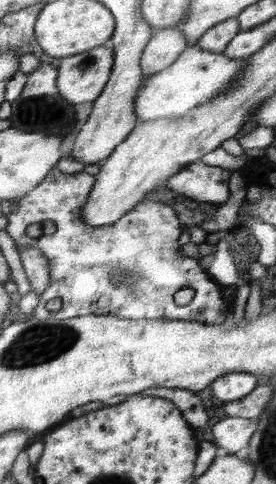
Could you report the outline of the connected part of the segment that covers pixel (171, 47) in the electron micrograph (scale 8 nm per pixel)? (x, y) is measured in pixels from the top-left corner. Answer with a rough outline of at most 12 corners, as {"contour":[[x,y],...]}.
{"contour":[[176,27],[157,29],[143,51],[150,77],[166,70],[188,46]]}

